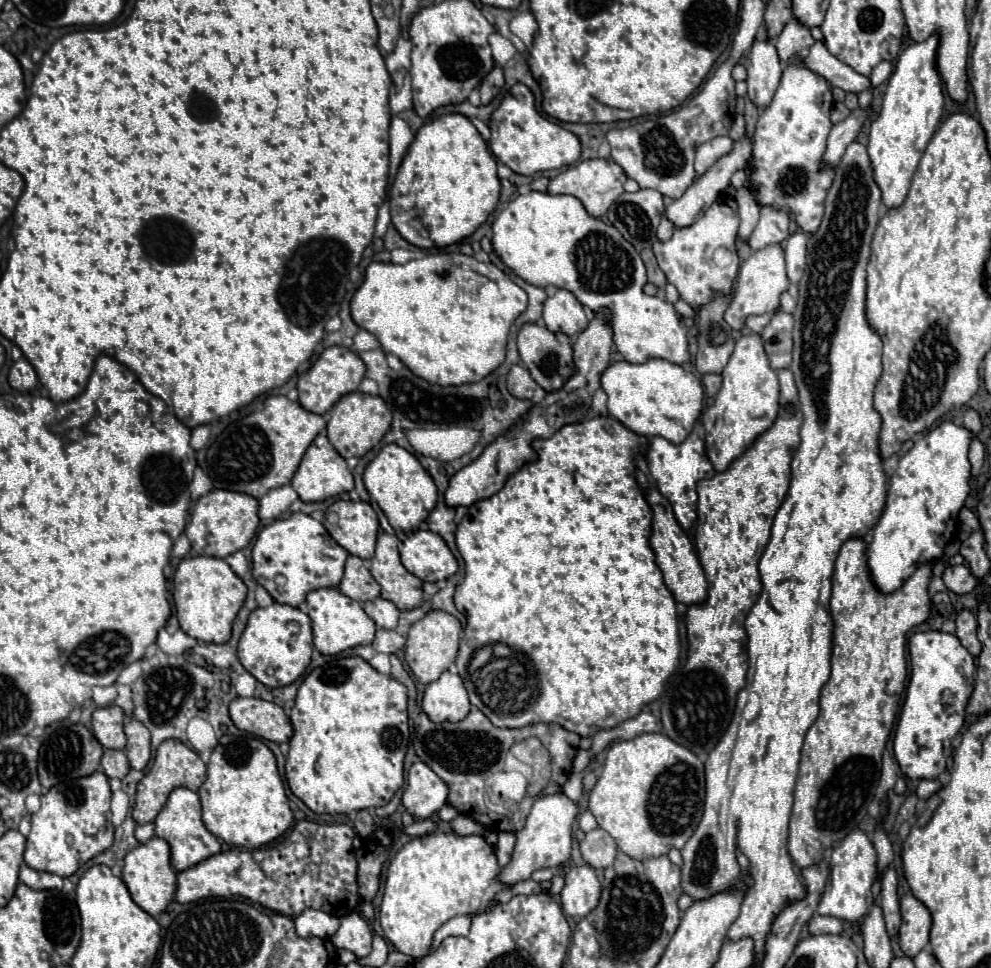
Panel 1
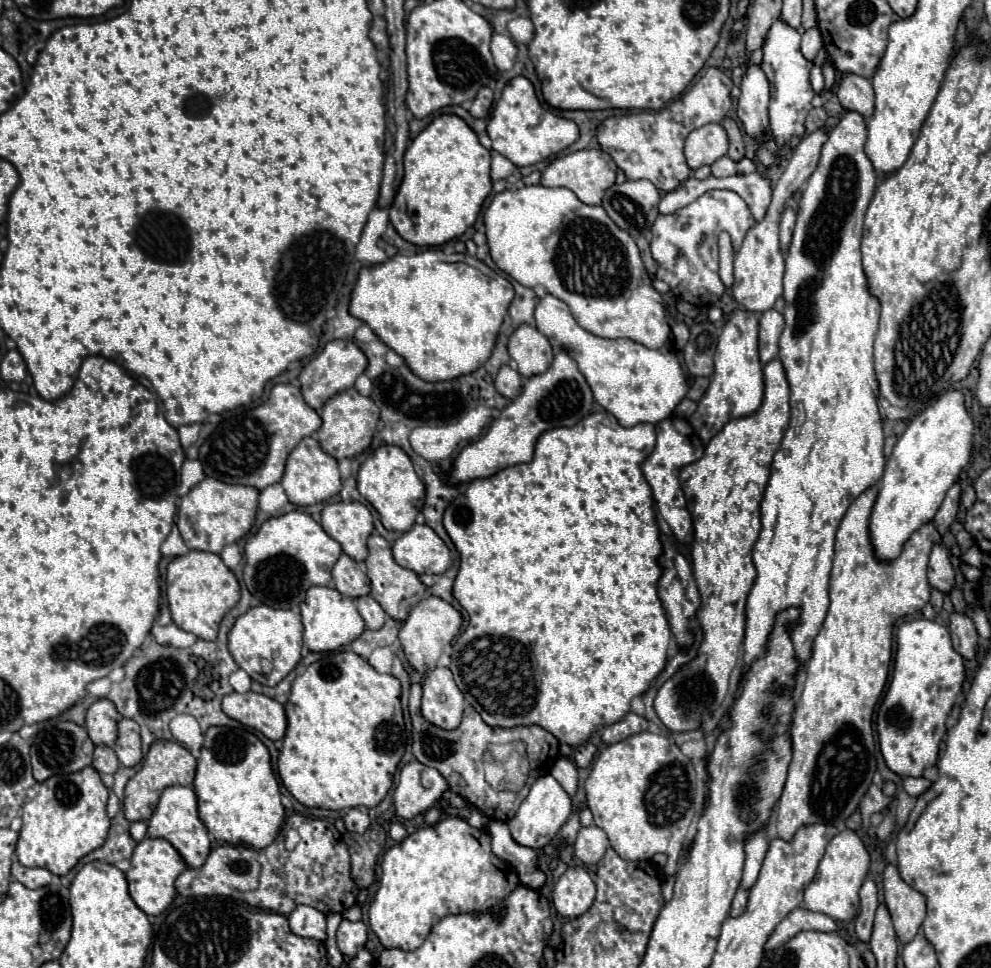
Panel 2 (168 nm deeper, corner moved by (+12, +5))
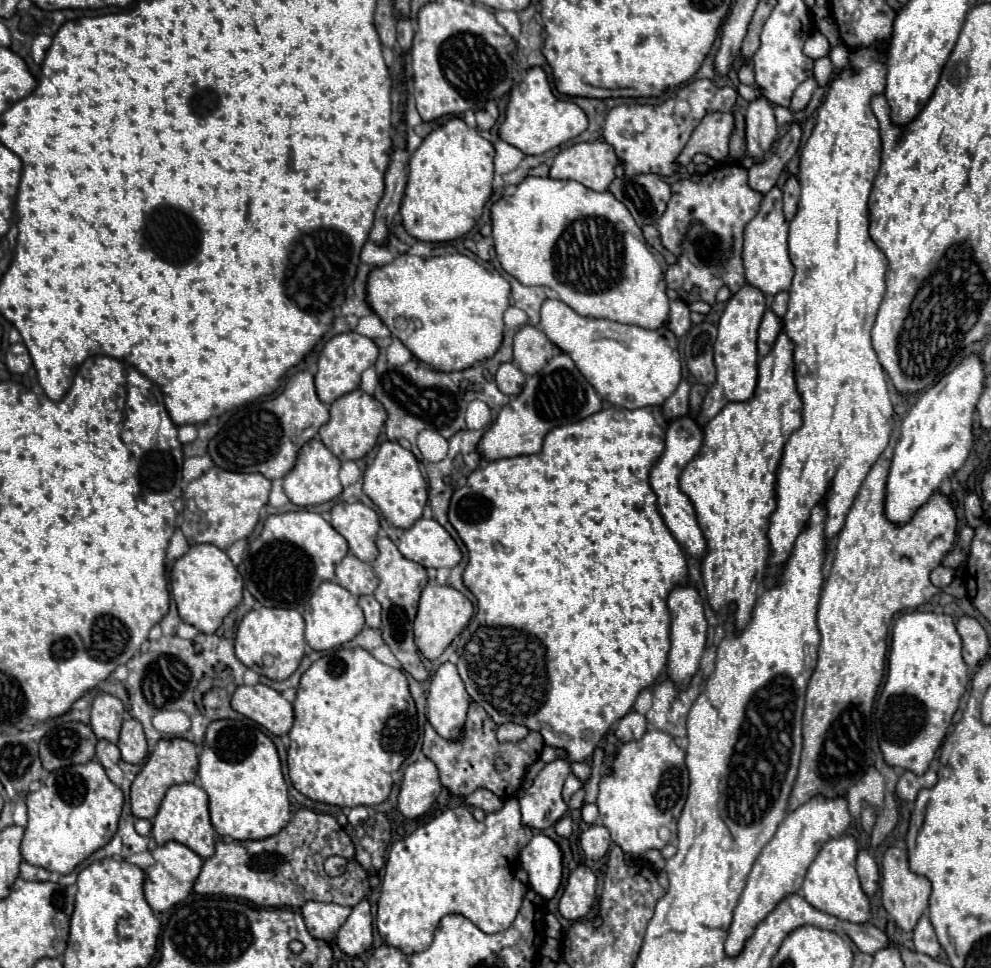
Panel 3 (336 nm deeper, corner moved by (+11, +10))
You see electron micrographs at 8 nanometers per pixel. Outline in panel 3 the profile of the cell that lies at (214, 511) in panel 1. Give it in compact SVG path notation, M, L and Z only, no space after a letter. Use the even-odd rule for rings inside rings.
M212 466L206 474L192 480L186 488L184 496L192 496L196 500L198 510L204 516L186 516L186 540L188 544L214 544L226 550L230 544L244 540L250 536L258 522L258 514L262 506L268 504L268 494L272 490L272 482L262 474L240 474L226 472L218 466Z

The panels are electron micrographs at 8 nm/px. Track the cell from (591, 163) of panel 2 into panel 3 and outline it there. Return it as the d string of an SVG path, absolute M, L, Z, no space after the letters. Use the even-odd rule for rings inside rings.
M604 140L580 142L558 152L554 164L550 166L550 178L576 180L590 190L606 192L616 178L616 166L618 158L610 144Z

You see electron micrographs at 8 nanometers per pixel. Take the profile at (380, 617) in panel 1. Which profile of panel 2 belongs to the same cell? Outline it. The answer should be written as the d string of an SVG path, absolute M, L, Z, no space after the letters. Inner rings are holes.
M371 595L355 599L355 605L357 605L357 609L359 609L359 613L361 613L361 617L369 629L381 629L383 627L385 611Z

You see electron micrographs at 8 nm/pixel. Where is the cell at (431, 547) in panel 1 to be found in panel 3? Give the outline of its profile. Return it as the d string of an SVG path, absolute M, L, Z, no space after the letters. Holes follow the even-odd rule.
M420 518L412 528L404 530L398 550L424 568L454 568L462 560L462 552L454 538L436 522Z

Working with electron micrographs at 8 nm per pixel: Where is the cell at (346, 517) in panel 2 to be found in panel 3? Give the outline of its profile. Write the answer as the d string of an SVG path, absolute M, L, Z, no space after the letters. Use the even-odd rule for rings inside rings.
M340 502L332 508L332 526L348 540L350 552L362 562L374 562L378 556L376 536L378 536L378 514L364 506L362 502L346 504Z

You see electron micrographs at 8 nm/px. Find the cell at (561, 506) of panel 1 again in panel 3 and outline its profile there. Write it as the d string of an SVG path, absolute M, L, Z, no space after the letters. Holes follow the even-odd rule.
M660 406L650 408L604 408L580 422L558 426L550 430L544 438L544 448L540 454L532 456L514 456L514 458L500 458L488 462L484 468L474 470L466 486L456 488L448 518L450 524L460 534L462 542L468 548L470 562L464 570L464 584L472 590L472 594L478 598L478 612L474 620L478 624L468 624L458 640L458 672L460 678L466 684L468 694L474 702L478 702L496 724L522 724L528 730L536 730L542 734L546 746L558 746L566 752L566 758L558 758L554 762L548 762L542 772L534 778L534 784L524 792L520 798L520 810L522 810L522 822L530 828L550 828L558 818L564 816L568 806L562 802L562 786L566 776L570 774L570 766L574 762L586 762L586 758L594 752L596 744L602 740L602 736L610 730L610 726L626 716L626 712L632 710L636 696L652 686L666 666L666 656L670 650L670 610L666 604L668 594L688 584L688 566L684 552L680 544L674 540L670 530L666 528L664 520L658 514L656 508L656 494L650 488L650 470L656 464L656 460L664 452L664 436L666 428L656 420L656 416L662 416Z

